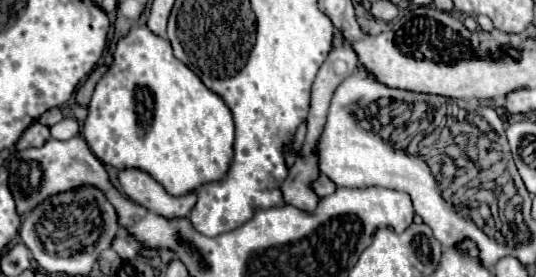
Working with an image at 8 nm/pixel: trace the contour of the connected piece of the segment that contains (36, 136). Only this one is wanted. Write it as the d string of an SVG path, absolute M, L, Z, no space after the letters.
M33 123L17 141L17 149L29 149L29 147L37 147L43 145L49 139L49 127L41 125L41 123Z

